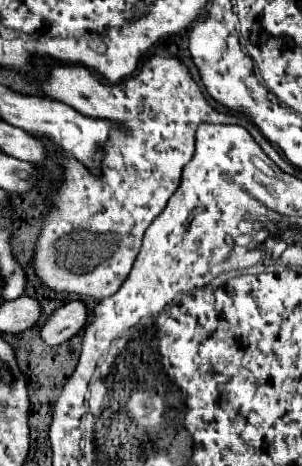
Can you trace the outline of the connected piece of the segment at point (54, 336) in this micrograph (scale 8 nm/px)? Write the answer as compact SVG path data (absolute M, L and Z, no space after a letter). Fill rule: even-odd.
M71 301L49 315L49 319L39 329L39 337L49 347L57 347L69 337L73 337L85 325L85 319L85 305L81 301Z

